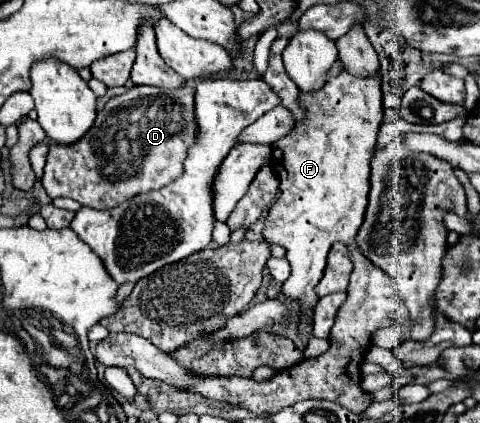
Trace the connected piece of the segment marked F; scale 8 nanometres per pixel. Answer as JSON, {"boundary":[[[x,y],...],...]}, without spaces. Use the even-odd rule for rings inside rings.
{"boundary":[[[341,63],[339,75],[329,79],[323,91],[315,91],[315,95],[301,95],[301,99],[303,107],[307,107],[307,123],[295,125],[289,135],[285,135],[273,145],[271,169],[279,177],[281,195],[269,209],[263,235],[267,241],[277,243],[287,251],[287,261],[291,263],[291,277],[283,283],[285,297],[301,301],[301,305],[309,307],[311,313],[319,299],[315,295],[315,285],[323,277],[331,245],[335,241],[355,241],[357,231],[363,223],[363,215],[367,209],[367,195],[369,195],[371,159],[375,153],[377,131],[383,115],[381,77],[379,75],[355,77]]]}

